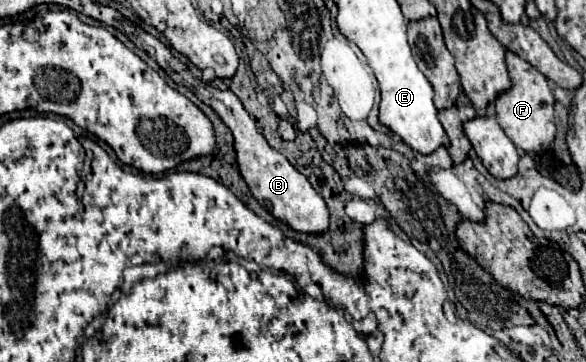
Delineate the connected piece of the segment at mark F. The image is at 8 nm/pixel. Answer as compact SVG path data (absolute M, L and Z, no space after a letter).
M506 53L506 65L510 73L512 87L496 99L496 117L504 133L512 139L512 143L522 149L524 153L544 153L550 149L556 137L556 123L554 123L554 95L548 79L528 65L524 59L516 57L514 53Z

